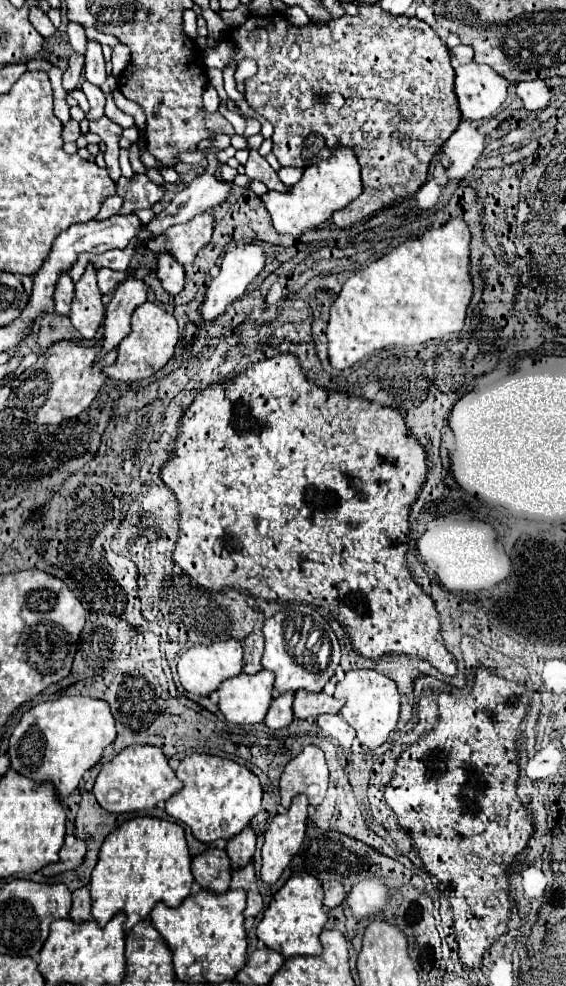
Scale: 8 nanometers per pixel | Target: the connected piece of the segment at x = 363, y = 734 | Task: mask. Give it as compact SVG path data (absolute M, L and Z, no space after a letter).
M371 669L349 671L345 673L345 679L337 683L335 697L347 701L345 707L341 709L341 717L357 731L357 739L361 741L363 747L377 749L387 741L389 733L395 729L399 719L399 693L397 685L391 679Z

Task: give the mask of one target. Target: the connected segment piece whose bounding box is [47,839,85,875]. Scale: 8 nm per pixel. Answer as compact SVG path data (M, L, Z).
M75 839L73 843L67 843L61 853L59 853L59 863L55 863L47 875L61 875L65 871L73 871L77 869L83 859L85 859L85 841L83 839Z

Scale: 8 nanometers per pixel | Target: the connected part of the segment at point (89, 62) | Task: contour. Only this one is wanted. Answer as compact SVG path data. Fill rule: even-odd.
M87 41L85 79L97 87L105 81L105 59L101 53L101 45L97 41Z

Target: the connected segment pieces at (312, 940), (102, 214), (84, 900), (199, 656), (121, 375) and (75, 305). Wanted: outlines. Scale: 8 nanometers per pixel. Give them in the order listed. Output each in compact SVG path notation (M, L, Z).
M293 873L287 883L273 895L269 909L257 927L257 937L273 951L283 957L295 955L317 955L323 951L319 935L327 923L327 909L323 905L323 889L315 877L307 873Z
M115 195L115 197L107 197L107 201L103 203L103 207L101 207L101 211L97 213L95 219L97 219L97 221L103 221L103 219L109 219L109 217L117 215L119 209L121 209L121 205L123 205L123 201L121 201L119 195Z
M87 887L73 891L73 907L71 907L69 917L73 923L85 923L91 919L91 897L89 897Z
M227 639L221 643L211 643L211 645L197 645L191 647L183 653L179 665L179 683L187 693L195 693L195 695L211 695L213 691L219 689L219 685L225 679L237 677L243 671L243 647L239 641L235 639Z
M143 303L139 309L135 309L133 319L131 319L131 335L123 339L117 347L117 361L109 367L105 367L105 373L113 381L121 383L131 383L139 379L153 377L175 353L177 345L177 321L173 315L169 315L165 309L161 309L155 303Z
M87 265L81 281L75 285L75 297L71 303L71 323L83 335L83 339L93 339L101 321L105 317L105 305L101 301L101 291L97 287L97 277L93 265Z

